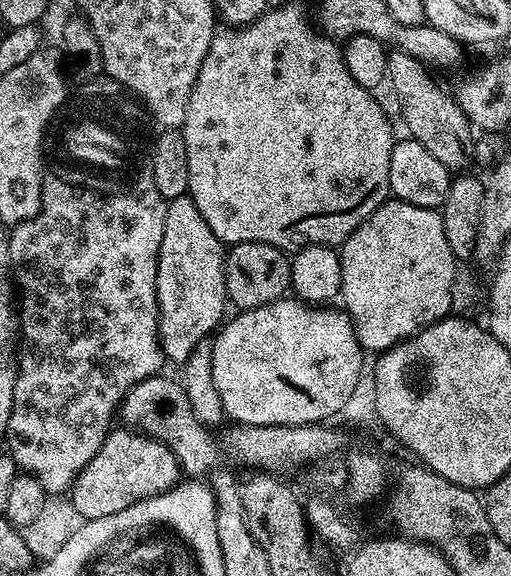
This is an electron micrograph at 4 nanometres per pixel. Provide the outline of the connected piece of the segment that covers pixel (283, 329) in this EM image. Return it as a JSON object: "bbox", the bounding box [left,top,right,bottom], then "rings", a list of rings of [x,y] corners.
{"bbox":[210,299,365,425],"rings":[[[280,299],[278,301],[270,301],[268,305],[262,305],[256,309],[244,309],[236,312],[235,318],[231,322],[228,320],[214,334],[213,340],[210,342],[211,358],[213,359],[213,387],[217,387],[217,395],[221,395],[221,407],[224,414],[228,418],[231,417],[232,422],[244,425],[314,425],[316,423],[327,423],[332,419],[338,418],[342,414],[345,402],[349,399],[353,387],[357,387],[359,378],[364,376],[363,357],[365,358],[365,350],[360,345],[357,335],[355,334],[355,325],[347,316],[346,312],[340,311],[338,308],[327,309],[331,307],[312,307],[310,304],[304,303],[299,299]]]}

